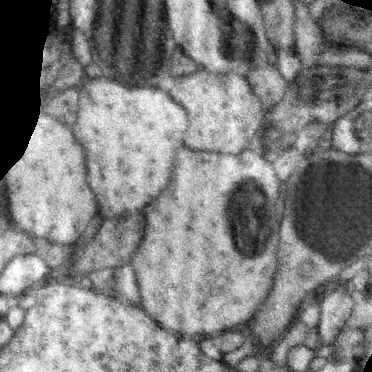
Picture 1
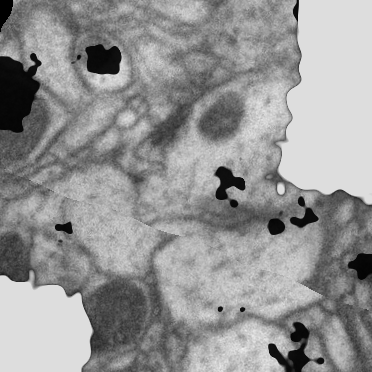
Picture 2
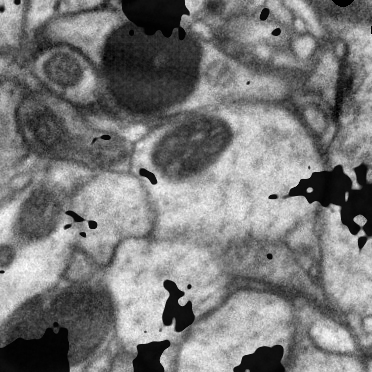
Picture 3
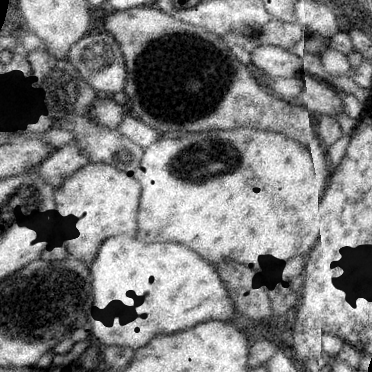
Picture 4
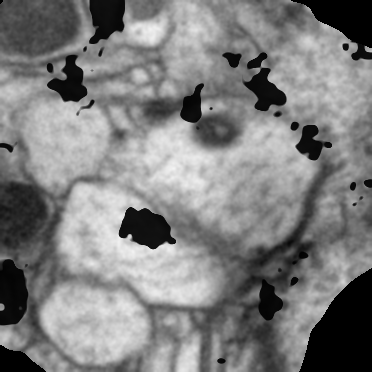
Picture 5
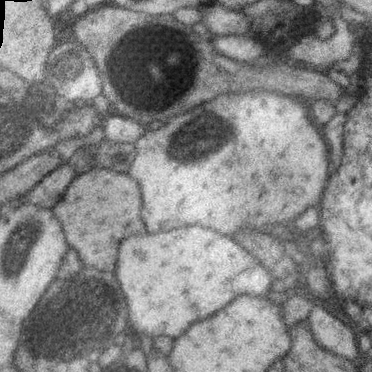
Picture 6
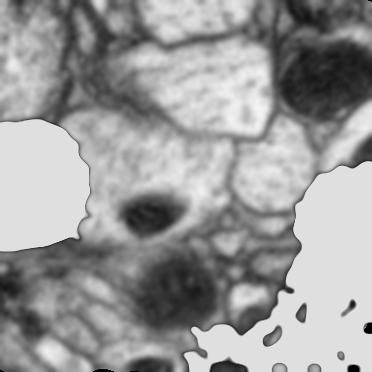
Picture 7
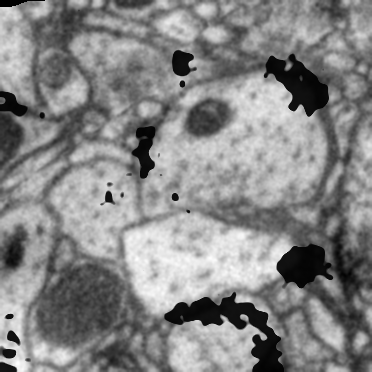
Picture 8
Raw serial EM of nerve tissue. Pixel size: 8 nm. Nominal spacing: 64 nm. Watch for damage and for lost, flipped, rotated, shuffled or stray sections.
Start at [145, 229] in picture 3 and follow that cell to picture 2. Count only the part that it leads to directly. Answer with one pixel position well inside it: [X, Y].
[114, 229]

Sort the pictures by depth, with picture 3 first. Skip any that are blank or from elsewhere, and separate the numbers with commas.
3, 1, 4, 6, 7, 8, 5, 2

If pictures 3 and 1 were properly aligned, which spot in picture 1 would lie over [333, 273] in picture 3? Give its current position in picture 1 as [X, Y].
[76, 299]

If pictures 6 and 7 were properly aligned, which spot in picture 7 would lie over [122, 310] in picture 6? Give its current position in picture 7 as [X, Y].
[282, 70]

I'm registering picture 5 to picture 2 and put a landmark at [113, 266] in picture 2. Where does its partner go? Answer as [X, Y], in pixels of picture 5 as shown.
[36, 172]

